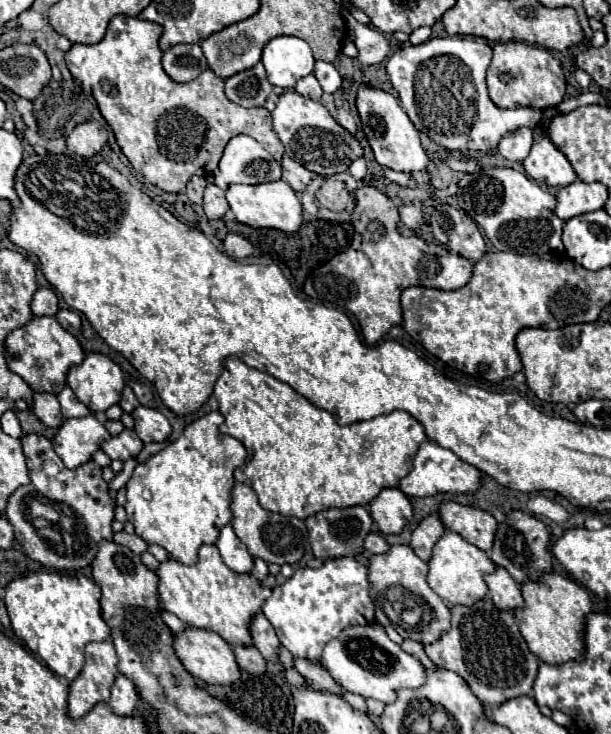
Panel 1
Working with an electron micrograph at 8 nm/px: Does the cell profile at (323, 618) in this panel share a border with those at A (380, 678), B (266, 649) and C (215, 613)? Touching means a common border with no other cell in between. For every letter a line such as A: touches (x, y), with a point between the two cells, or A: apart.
A: touches (339, 634)
B: touches (272, 626)
C: touches (265, 599)

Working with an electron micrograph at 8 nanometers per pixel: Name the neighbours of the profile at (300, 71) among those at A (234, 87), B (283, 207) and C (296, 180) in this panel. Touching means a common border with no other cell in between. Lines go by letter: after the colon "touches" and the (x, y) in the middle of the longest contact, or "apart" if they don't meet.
A: touches (266, 74)
B: apart
C: apart

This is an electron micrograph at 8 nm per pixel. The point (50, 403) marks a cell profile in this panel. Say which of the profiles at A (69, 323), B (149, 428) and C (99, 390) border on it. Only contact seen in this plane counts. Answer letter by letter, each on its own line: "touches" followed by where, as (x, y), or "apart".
A: apart
B: apart
C: apart

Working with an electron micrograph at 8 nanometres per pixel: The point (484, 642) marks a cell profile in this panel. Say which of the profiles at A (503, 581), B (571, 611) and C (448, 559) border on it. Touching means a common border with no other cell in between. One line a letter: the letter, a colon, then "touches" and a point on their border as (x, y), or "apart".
A: touches (499, 607)
B: touches (525, 639)
C: touches (468, 605)

